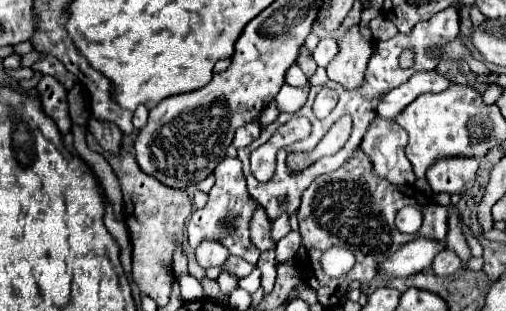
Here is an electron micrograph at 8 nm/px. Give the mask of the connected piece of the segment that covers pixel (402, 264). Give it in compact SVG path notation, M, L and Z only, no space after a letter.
M414 238L390 258L386 258L378 270L392 274L396 278L406 278L416 272L428 270L434 262L434 256L446 250L446 244L434 238Z

